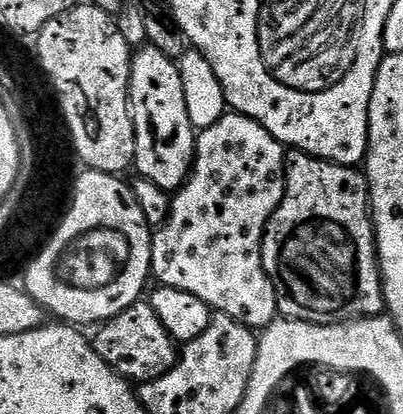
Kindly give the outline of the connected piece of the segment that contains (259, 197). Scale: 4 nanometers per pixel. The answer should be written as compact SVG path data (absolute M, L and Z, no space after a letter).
M236 112L225 113L218 122L211 124L211 128L200 131L197 135L197 153L193 156L193 171L189 173L189 178L185 181L184 186L172 195L168 220L162 226L156 227L153 234L152 277L162 286L183 288L183 292L191 292L191 296L199 296L199 300L203 300L203 304L207 304L214 312L231 316L231 320L235 320L239 324L250 328L270 326L278 317L277 293L273 287L273 282L263 268L261 245L263 244L267 224L271 220L275 208L279 208L279 204L285 195L286 157L286 147L282 146L279 140L275 140L275 136L271 136L271 132L267 132L267 128L263 128L263 124L259 124L255 120Z

